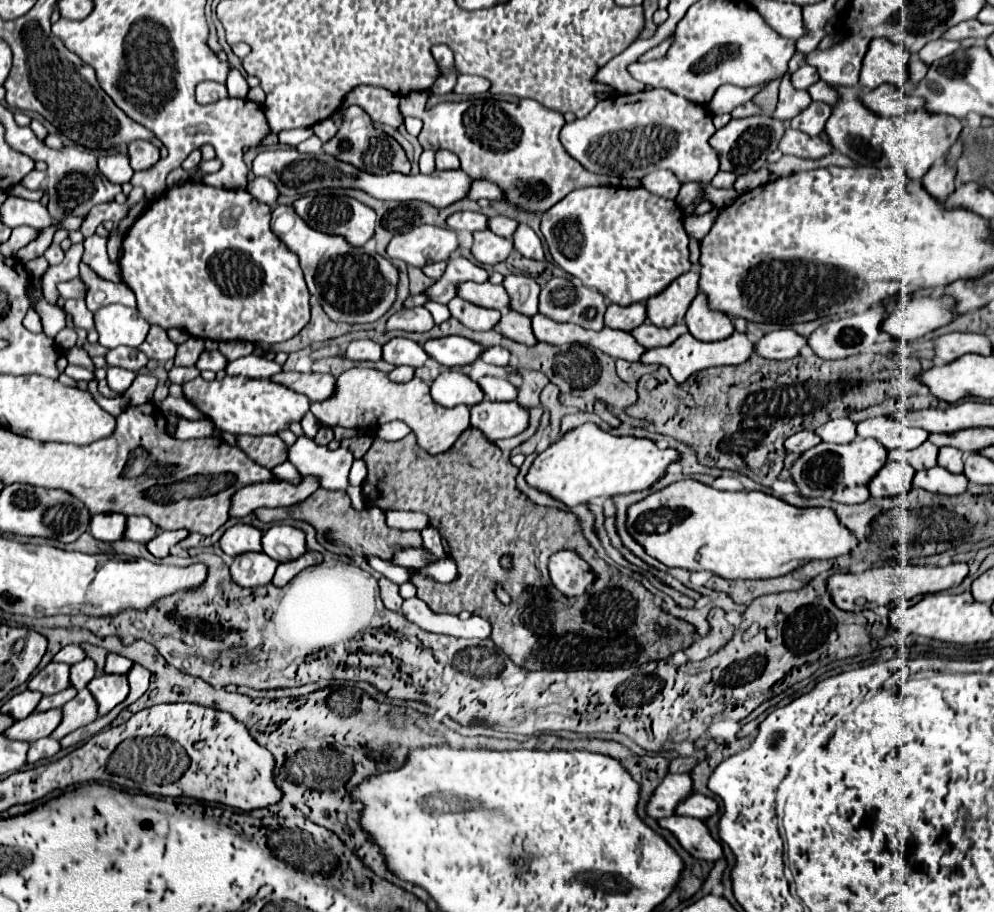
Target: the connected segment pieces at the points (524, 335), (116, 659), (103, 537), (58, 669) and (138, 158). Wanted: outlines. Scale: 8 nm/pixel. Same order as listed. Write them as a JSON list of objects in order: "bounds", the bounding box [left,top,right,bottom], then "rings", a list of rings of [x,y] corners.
[{"bounds":[497,311,537,345],"rings":[[[507,311],[503,313],[499,325],[497,325],[509,339],[517,341],[517,343],[523,343],[523,345],[535,345],[537,339],[533,335],[533,329],[531,329],[531,317],[527,315],[521,315],[521,313],[515,313],[515,311]]]},{"bounds":[105,653,133,675],"rings":[[[109,653],[107,655],[107,665],[105,665],[105,673],[119,673],[119,675],[125,675],[129,673],[133,667],[133,661],[123,657],[123,655],[115,655],[115,653]]]},{"bounds":[91,513,125,541],"rings":[[[111,513],[111,515],[93,515],[91,517],[91,535],[99,541],[119,541],[125,537],[125,515]]]},{"bounds":[29,661,71,695],"rings":[[[51,661],[45,669],[41,669],[37,675],[29,679],[29,689],[39,691],[43,695],[53,695],[71,685],[69,681],[69,665]]]},{"bounds":[127,141,159,171],"rings":[[[131,141],[127,147],[129,147],[129,159],[133,171],[149,169],[159,159],[159,149],[149,141]]]}]

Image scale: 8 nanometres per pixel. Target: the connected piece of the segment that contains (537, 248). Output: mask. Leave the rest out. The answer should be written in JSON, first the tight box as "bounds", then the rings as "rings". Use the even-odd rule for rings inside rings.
{"bounds":[513,225,545,261],"rings":[[[519,225],[515,235],[513,235],[513,243],[515,243],[515,249],[523,255],[523,257],[529,257],[529,259],[537,259],[537,261],[545,261],[545,255],[543,255],[543,245],[541,245],[541,239],[537,237],[537,233],[529,227],[529,225]]]}

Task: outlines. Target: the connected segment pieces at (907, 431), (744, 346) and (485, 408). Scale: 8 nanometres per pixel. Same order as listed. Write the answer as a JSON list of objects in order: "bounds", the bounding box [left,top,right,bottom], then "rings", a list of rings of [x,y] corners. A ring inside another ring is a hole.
[{"bounds":[857,417,927,451],"rings":[[[871,417],[865,419],[857,425],[857,435],[859,437],[873,437],[877,439],[887,451],[891,449],[915,449],[927,439],[925,429],[915,429],[915,427],[903,427],[891,417]]]},{"bounds":[641,333,755,383],"rings":[[[691,333],[681,335],[673,345],[669,347],[657,347],[657,349],[649,349],[645,353],[645,357],[641,357],[643,363],[657,363],[657,365],[665,365],[671,375],[675,377],[677,383],[687,381],[689,375],[693,375],[695,371],[707,369],[707,367],[717,367],[717,365],[741,365],[745,363],[751,355],[755,353],[755,343],[749,341],[749,337],[745,333],[733,333],[727,339],[721,341],[713,341],[713,343],[703,343],[699,339],[695,339]]]},{"bounds":[471,401,529,441],"rings":[[[481,401],[471,407],[471,425],[481,429],[489,441],[507,439],[521,433],[529,423],[529,413],[519,407],[515,401],[511,403],[491,403]]]}]

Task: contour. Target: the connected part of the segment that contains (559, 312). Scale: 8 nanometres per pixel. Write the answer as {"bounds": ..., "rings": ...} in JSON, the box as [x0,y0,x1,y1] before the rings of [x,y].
{"bounds":[539,277,605,331],"rings":[[[555,277],[541,289],[539,311],[555,321],[575,323],[585,329],[601,331],[605,327],[605,297],[575,281]]]}

